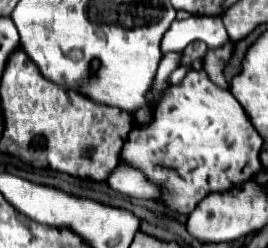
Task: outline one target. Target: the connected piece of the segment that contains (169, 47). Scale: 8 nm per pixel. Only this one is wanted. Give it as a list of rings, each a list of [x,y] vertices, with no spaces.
[[[190,16],[188,20],[175,19],[161,40],[161,50],[168,52],[182,52],[184,48],[195,41],[208,44],[210,50],[218,50],[230,42],[226,28],[220,18],[206,18],[206,16]]]

